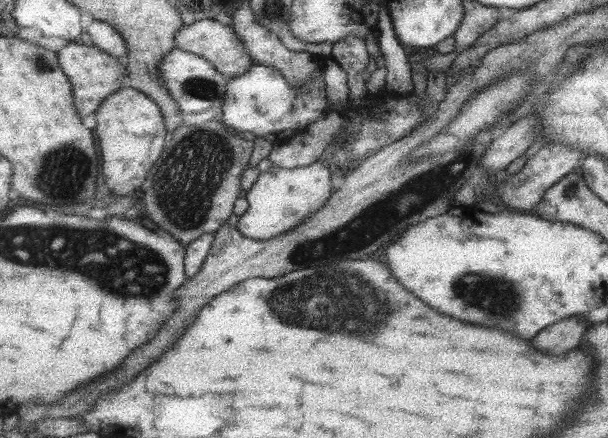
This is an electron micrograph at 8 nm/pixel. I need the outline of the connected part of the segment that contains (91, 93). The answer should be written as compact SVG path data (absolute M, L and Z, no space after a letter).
M70 42L68 44L70 46L58 52L60 64L74 84L74 98L78 100L78 112L82 112L82 116L90 116L98 112L102 102L124 86L124 74L128 70L128 65L124 59L112 57L92 43Z

